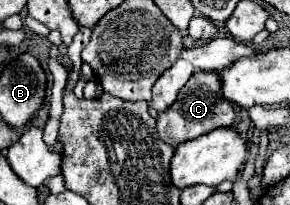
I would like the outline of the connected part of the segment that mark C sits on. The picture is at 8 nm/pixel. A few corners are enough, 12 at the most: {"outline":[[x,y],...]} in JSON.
{"outline":[[216,72],[194,74],[158,114],[170,146],[232,126]]}

